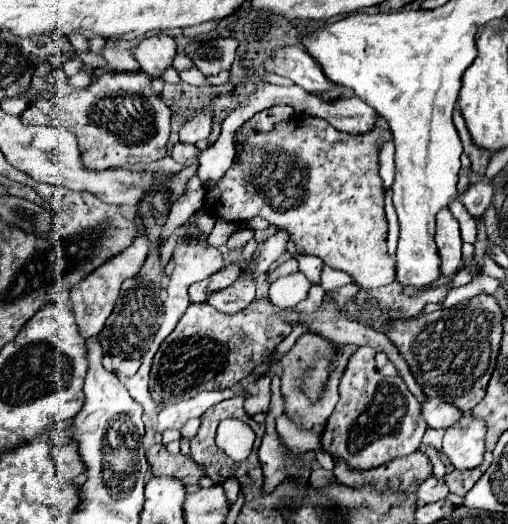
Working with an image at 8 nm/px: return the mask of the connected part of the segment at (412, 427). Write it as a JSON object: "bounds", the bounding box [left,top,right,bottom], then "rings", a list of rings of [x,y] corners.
{"bounds":[322,347,428,469],"rings":[[[358,347],[352,353],[340,379],[340,401],[322,435],[324,451],[342,457],[354,469],[380,467],[396,457],[418,451],[428,427],[422,419],[422,407],[416,403],[406,383],[396,377],[382,377],[376,371],[374,355],[376,349],[372,347]]]}

